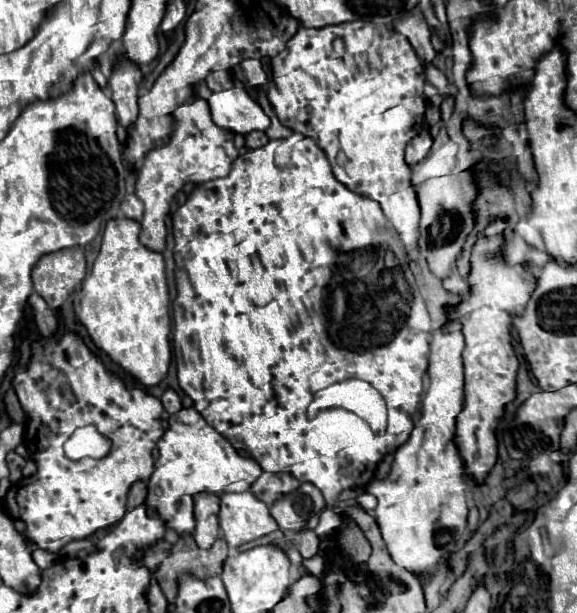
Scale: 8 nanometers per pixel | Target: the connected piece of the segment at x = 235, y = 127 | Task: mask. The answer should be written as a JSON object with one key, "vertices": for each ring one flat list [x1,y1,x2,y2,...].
{"vertices":[[242,87,212,93,208,105,212,121,230,133,248,135,250,131,266,131,270,127,268,115]]}

